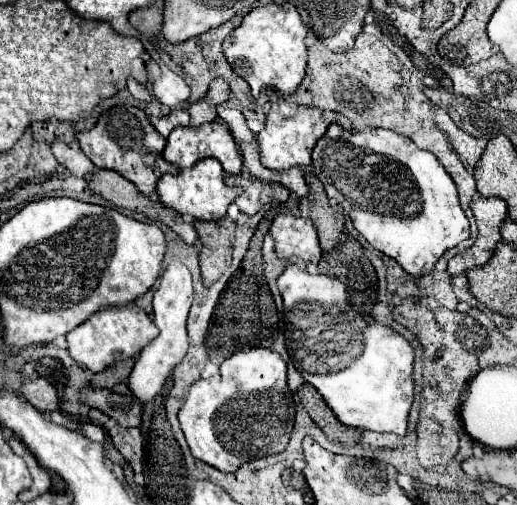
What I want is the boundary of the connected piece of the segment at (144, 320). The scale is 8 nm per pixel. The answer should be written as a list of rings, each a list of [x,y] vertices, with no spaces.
[[[125,305],[125,307],[109,307],[97,311],[85,323],[67,333],[67,343],[69,343],[69,355],[77,361],[79,367],[89,369],[91,373],[99,373],[105,367],[113,365],[115,361],[139,355],[141,349],[147,347],[147,343],[151,343],[157,335],[159,329],[141,307]]]

